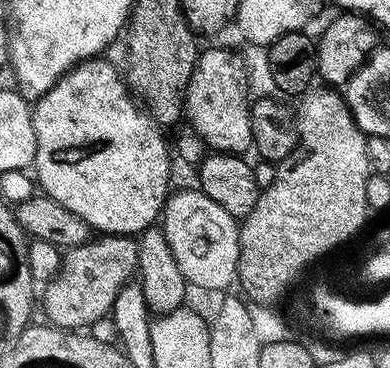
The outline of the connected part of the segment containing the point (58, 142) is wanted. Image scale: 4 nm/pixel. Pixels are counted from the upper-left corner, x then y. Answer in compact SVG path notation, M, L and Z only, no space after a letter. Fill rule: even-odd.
M93 58L83 64L77 64L67 76L61 79L60 83L54 85L46 95L39 97L32 108L32 121L34 122L34 134L36 135L36 159L34 161L34 180L39 191L43 195L54 198L70 214L76 214L86 222L89 229L100 234L111 234L114 236L132 236L145 232L153 227L161 219L161 212L164 209L165 200L170 195L168 188L168 152L170 156L170 144L164 141L161 125L152 119L151 115L138 103L137 97L130 91L125 77L105 58Z

